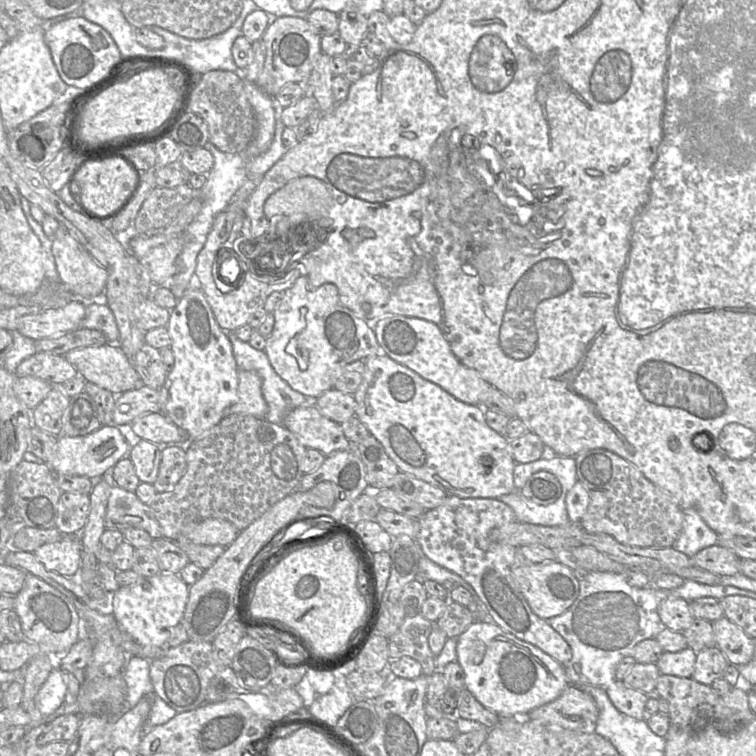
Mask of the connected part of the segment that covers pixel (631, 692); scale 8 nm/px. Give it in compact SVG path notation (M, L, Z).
M621 680L611 682L606 692L618 711L634 719L644 720L644 708L649 698L647 694L626 686Z

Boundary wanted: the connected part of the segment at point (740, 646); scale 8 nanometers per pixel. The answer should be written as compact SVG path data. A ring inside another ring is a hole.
M726 617L711 622L715 646L727 657L730 664L743 665L754 655L755 639Z

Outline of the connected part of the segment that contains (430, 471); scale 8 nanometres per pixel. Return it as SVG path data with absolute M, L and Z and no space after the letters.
M379 353L365 360L366 370L362 383L353 394L356 400L355 415L366 426L370 434L373 435L384 447L387 455L395 462L400 471L412 474L413 476L442 489L447 495L456 495L461 498L492 498L497 499L502 495L515 490L513 471L516 462L511 455L509 440L506 436L494 431L486 422L484 408L481 405L468 404L455 398L452 394L444 390L439 385L430 382L408 367L394 361L386 354Z

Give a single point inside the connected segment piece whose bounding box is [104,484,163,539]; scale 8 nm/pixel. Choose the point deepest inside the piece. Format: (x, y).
(124, 509)

